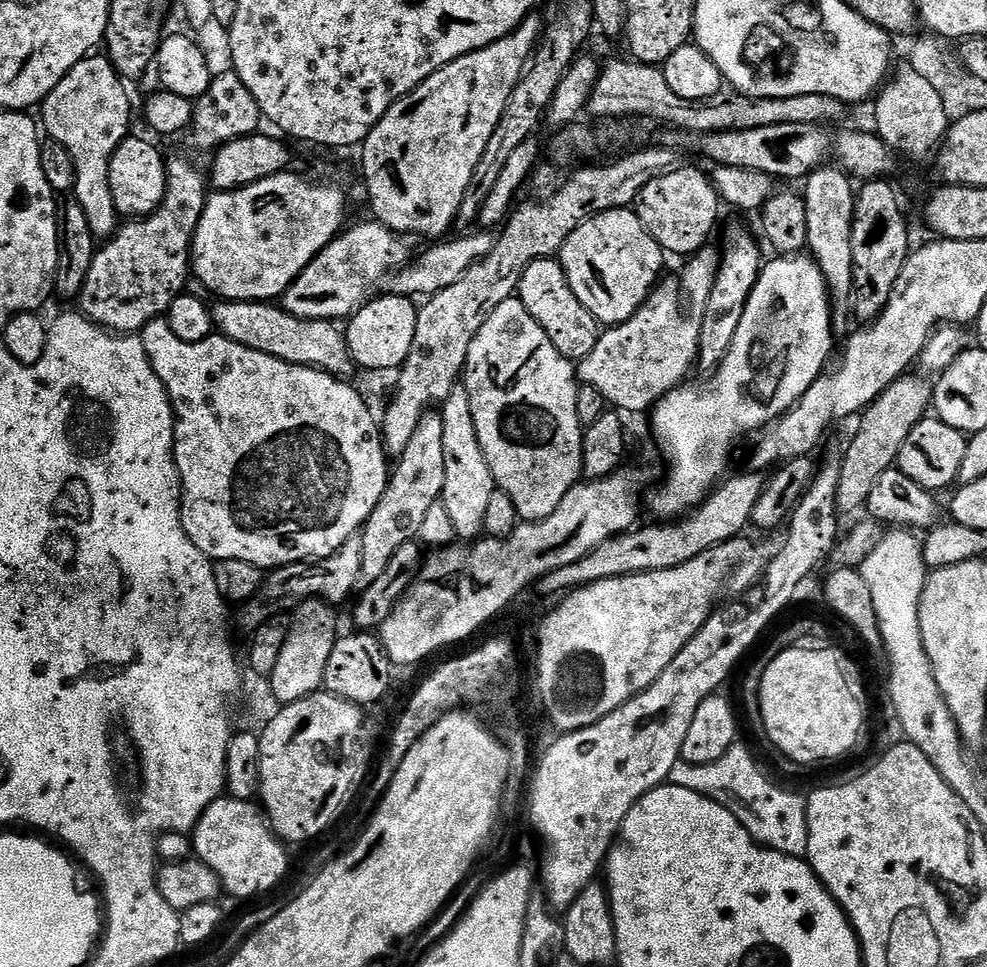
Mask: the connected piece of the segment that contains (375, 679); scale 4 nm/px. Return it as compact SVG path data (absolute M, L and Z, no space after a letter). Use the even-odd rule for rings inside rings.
M368 630L353 631L353 636L341 635L334 650L330 650L330 659L326 661L323 691L334 694L346 702L361 706L376 704L392 688L394 665L379 635Z

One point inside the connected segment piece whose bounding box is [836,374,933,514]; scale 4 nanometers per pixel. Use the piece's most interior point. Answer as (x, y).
(884, 425)

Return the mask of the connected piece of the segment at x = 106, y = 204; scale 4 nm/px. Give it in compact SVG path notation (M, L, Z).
M93 54L71 68L66 78L50 90L42 105L43 131L72 152L76 171L74 195L82 210L86 210L86 222L90 222L92 235L97 238L115 236L122 223L110 190L110 162L114 150L128 139L128 127L132 124L132 100L124 84L127 84L125 77L117 72L107 55Z

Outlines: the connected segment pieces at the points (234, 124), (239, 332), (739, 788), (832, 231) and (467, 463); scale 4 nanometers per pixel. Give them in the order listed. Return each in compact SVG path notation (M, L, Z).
M231 70L217 71L212 77L206 94L202 94L195 101L192 110L192 148L196 152L215 153L228 142L234 142L243 136L254 136L261 131L262 117L258 102L254 102L254 94L246 90L246 82L238 78L238 74Z
M224 300L212 308L212 318L219 335L250 350L270 354L282 362L317 368L331 376L351 377L354 361L348 349L348 337L336 329L339 327L333 321L298 318L275 303L250 300Z
M740 742L733 744L730 750L726 750L726 754L722 754L722 758L718 758L718 762L676 764L674 770L670 770L667 783L677 784L686 790L694 790L726 806L726 810L730 810L730 814L734 814L734 818L742 822L744 829L752 835L757 844L773 848L776 852L787 856L807 857L810 834L805 797L795 796L794 793L771 784L764 777L763 770L756 765L755 758L743 748L742 744Z
M839 166L828 167L818 167L806 177L802 184L802 195L804 205L806 206L807 251L822 270L824 280L828 283L828 295L833 306L832 331L833 333L840 334L840 332L845 331L844 333L847 333L849 331L848 316L850 320L850 309L854 304L854 289L852 287L852 279L854 278L854 250L850 246L850 238L852 237L852 219L856 209L857 189L854 187L853 177L849 176L843 168Z
M463 382L456 384L439 405L442 418L442 447L446 458L446 482L442 486L440 500L450 513L457 537L464 542L475 542L485 535L486 509L490 494L498 489L496 479L482 454L478 442L478 430L474 426L474 410L470 410L470 394Z

